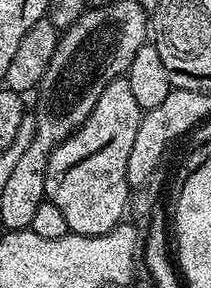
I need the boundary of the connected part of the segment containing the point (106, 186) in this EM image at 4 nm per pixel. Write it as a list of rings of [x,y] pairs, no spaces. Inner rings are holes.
[[[127,76],[114,79],[104,88],[102,95],[98,95],[98,103],[94,103],[94,111],[90,111],[88,118],[50,155],[46,163],[44,195],[47,200],[54,203],[54,207],[60,208],[71,232],[87,237],[106,235],[115,225],[125,220],[124,208],[128,205],[128,192],[130,192],[128,164],[130,151],[134,147],[134,135],[138,135],[141,116],[142,111],[130,91]]]

